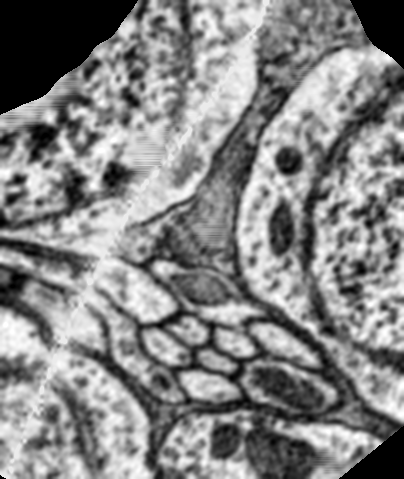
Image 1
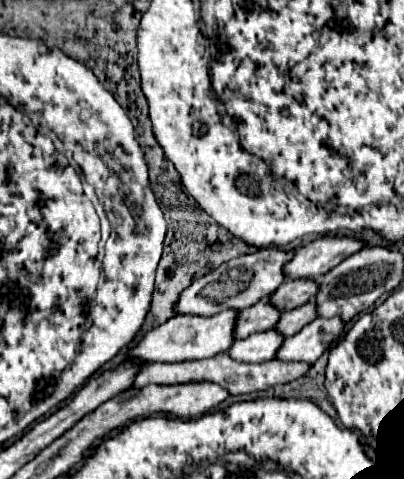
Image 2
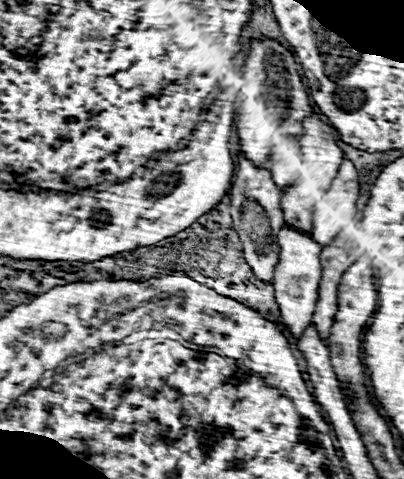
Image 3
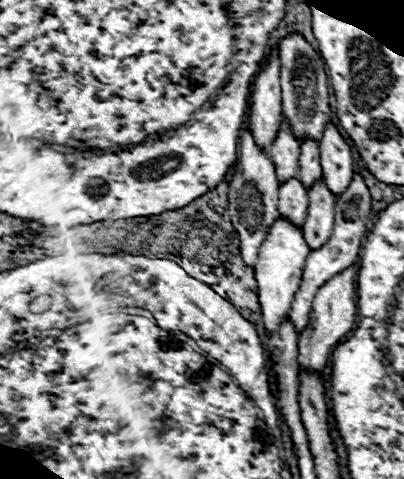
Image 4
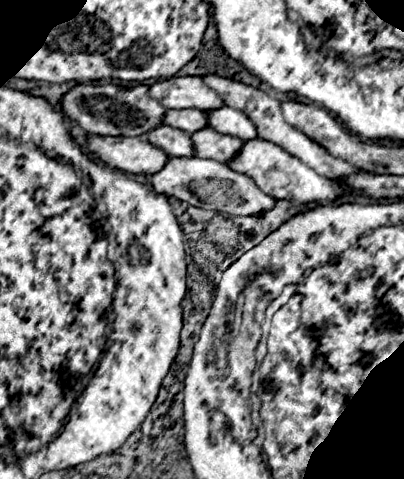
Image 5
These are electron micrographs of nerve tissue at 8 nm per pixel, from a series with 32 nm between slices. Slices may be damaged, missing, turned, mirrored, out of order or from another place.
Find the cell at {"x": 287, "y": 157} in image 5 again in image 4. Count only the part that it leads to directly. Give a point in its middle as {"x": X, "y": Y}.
{"x": 279, "y": 266}

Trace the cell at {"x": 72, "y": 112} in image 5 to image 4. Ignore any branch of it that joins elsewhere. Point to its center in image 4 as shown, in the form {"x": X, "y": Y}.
{"x": 305, "y": 81}

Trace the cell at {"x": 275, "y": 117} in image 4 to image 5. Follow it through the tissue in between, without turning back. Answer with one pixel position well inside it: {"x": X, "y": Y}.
{"x": 135, "y": 154}

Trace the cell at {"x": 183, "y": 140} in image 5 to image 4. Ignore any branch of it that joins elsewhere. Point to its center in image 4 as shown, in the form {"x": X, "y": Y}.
{"x": 285, "y": 148}

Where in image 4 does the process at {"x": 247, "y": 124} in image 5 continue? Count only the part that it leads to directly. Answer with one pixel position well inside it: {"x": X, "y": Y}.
{"x": 318, "y": 225}

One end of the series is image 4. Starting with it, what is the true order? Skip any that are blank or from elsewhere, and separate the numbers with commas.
4, 1, 3, 2, 5

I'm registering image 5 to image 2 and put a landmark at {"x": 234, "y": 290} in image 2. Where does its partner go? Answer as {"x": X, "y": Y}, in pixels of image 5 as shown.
{"x": 209, "y": 180}

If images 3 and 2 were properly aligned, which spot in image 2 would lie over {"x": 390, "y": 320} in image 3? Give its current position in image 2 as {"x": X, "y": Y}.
{"x": 177, "y": 436}

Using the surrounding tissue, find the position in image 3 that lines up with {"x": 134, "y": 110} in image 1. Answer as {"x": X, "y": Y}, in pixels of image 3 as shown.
{"x": 134, "y": 376}

